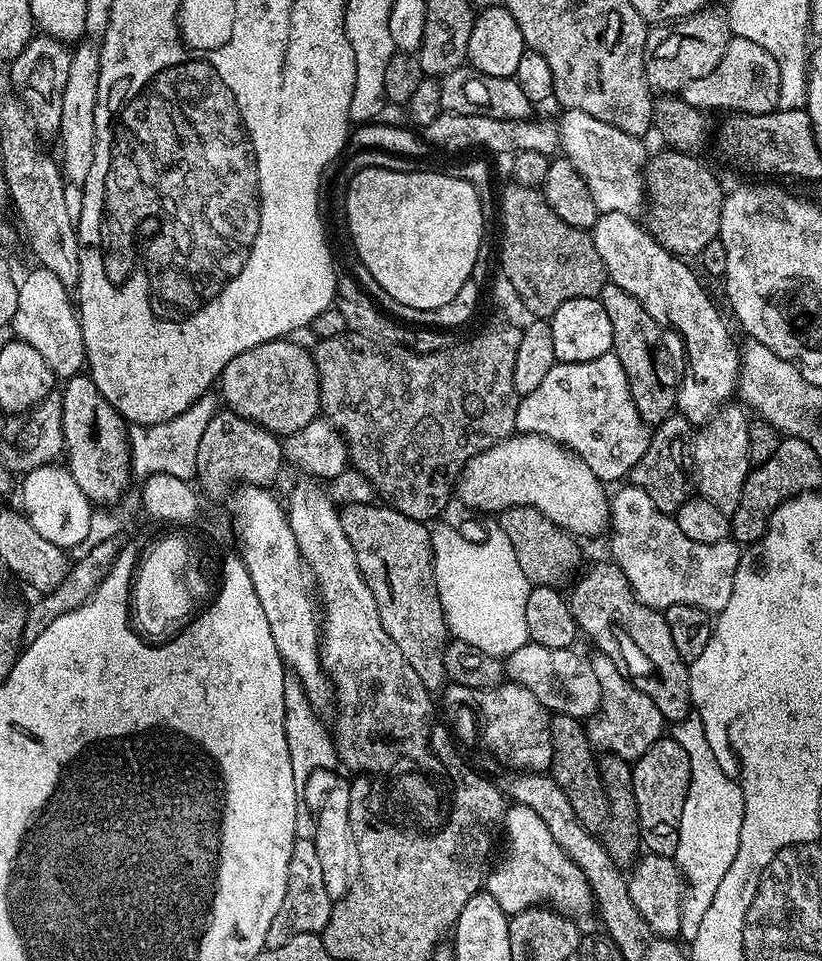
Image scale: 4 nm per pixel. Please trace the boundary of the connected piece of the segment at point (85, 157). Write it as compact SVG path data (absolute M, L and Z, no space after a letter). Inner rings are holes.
M80 42L71 49L70 74L66 77L66 90L62 93L62 122L59 163L65 181L73 185L83 185L86 174L90 174L90 162L94 162L94 110L98 106L98 74L100 73L99 43Z

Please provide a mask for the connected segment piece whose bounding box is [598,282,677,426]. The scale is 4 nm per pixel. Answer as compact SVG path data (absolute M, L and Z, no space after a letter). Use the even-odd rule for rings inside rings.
M611 282L605 284L598 299L602 302L602 310L606 310L606 315L610 318L612 351L615 352L618 362L622 362L622 370L626 370L626 382L630 386L634 406L645 424L658 425L666 417L673 415L677 389L675 383L667 384L656 369L656 343L660 340L660 332L662 333L661 325L650 318L642 302L638 302L634 294L626 294L622 286Z

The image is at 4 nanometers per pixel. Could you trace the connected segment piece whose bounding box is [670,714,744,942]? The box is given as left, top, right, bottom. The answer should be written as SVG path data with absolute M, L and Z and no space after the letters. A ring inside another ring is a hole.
M689 714L683 720L675 721L671 729L671 739L686 750L690 758L690 786L686 790L686 806L682 806L682 822L678 826L678 846L675 861L680 874L686 881L686 895L682 906L682 926L679 939L691 942L698 938L698 926L702 926L702 917L714 902L714 893L726 870L734 863L738 855L738 838L742 834L744 817L744 792L739 783L724 773L722 765L716 761L716 752L708 745L708 732L704 729L704 720L695 714Z

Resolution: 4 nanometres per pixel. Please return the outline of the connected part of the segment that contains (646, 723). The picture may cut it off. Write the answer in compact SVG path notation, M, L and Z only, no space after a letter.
M604 656L595 657L594 660L600 683L600 710L599 714L587 717L588 740L593 749L601 753L635 762L642 754L646 754L646 750L650 750L654 741L665 735L666 721L652 699L642 694L642 690L638 690L622 671L621 665L612 660Z

